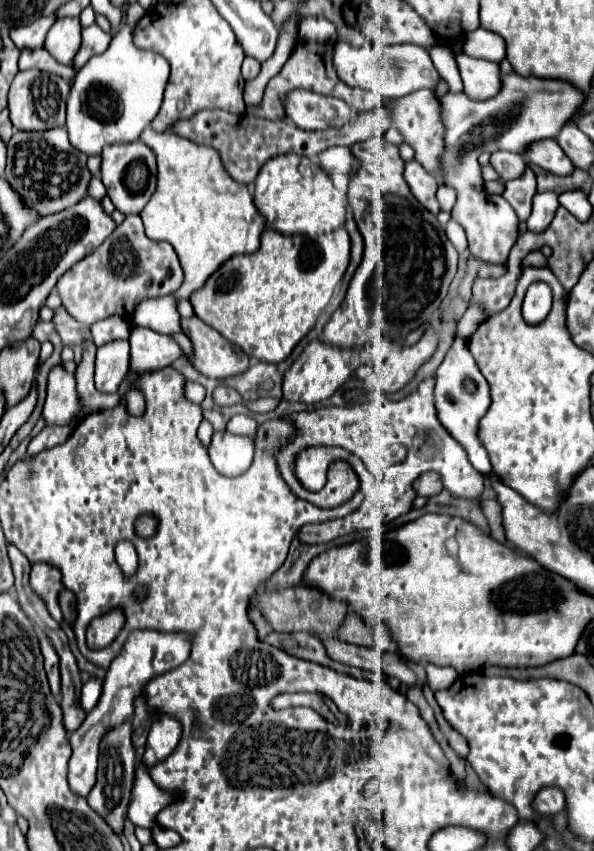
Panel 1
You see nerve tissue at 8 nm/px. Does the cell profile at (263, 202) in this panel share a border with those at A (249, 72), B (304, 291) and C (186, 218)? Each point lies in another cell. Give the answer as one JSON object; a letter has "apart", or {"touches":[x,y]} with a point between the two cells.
{"A":"apart","B":{"touches":[282,233]},"C":{"touches":[257,208]}}

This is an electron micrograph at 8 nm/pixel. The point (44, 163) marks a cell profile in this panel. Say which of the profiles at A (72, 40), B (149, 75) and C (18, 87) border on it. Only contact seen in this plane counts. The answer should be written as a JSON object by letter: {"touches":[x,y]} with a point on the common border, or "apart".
{"A":"apart","B":{"touches":[73,145]},"C":{"touches":[39,130]}}

